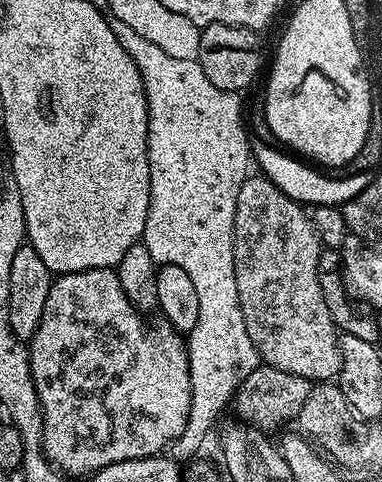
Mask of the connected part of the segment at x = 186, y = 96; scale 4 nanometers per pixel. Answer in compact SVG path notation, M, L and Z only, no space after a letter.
M109 17L109 26L111 31L115 31L115 39L119 39L123 51L127 51L127 55L131 55L135 67L139 69L139 75L143 79L143 91L147 99L147 111L149 112L147 151L149 152L151 191L149 192L149 210L147 211L143 243L147 247L147 251L151 251L151 259L155 259L158 267L162 265L183 267L183 271L187 271L187 276L190 277L191 283L195 287L195 295L199 295L199 323L195 323L195 327L187 335L189 374L191 375L191 411L187 417L187 427L183 429L183 435L176 437L167 450L167 455L171 460L178 463L188 463L200 454L197 452L204 447L209 432L213 428L215 428L214 430L218 428L217 420L220 419L221 412L224 411L225 407L227 409L230 406L237 389L247 379L247 375L255 371L259 364L257 348L255 343L251 343L251 335L247 335L247 323L243 321L243 307L239 301L239 286L235 281L235 251L233 250L235 203L239 199L239 187L243 187L246 177L250 176L251 173L251 169L249 169L249 165L251 167L251 138L249 139L248 135L245 134L245 121L241 118L241 99L243 99L241 93L228 93L219 87L215 87L215 83L211 83L211 79L207 79L203 67L197 60L175 59L171 55L166 55L160 47L155 47L155 43L143 39L143 35L135 35L135 31L131 31L131 27L127 27L127 23L123 23L117 17Z

